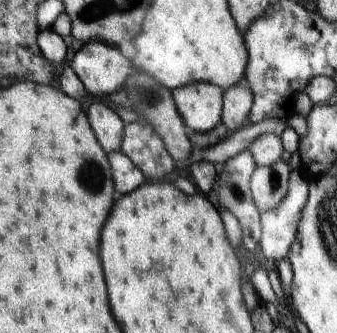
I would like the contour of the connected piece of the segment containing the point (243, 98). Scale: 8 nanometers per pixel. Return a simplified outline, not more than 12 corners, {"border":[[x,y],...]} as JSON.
{"border":[[246,78],[223,90],[221,122],[236,131],[248,117]]}

